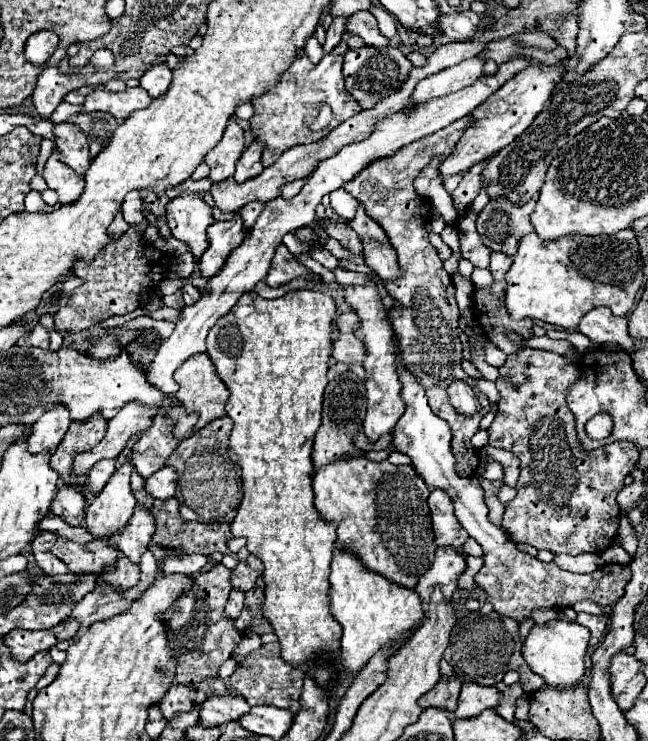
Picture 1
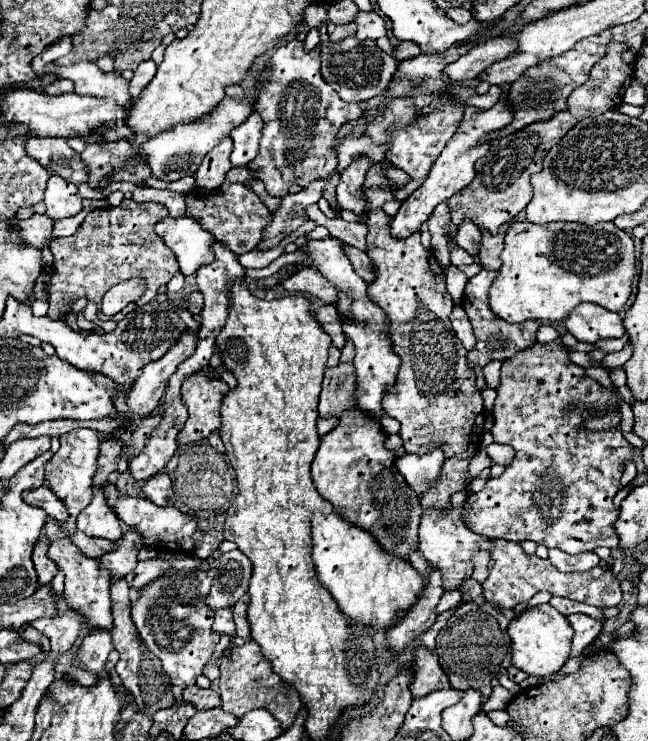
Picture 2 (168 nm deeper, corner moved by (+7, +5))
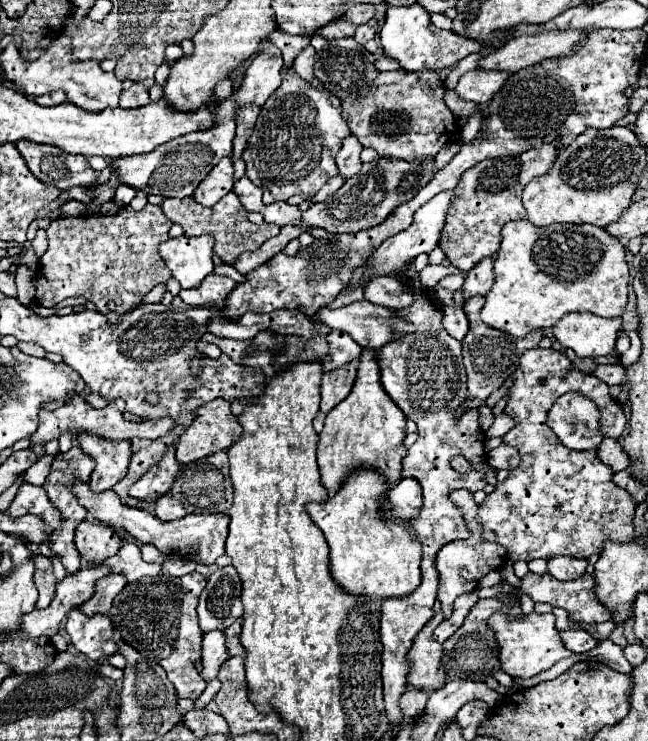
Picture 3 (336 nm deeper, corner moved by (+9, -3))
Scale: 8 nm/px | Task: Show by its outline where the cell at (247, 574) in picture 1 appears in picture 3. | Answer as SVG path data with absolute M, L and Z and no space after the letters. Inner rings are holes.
M232 565L218 567L200 595L198 619L204 633L226 629L234 619L242 617L242 581Z

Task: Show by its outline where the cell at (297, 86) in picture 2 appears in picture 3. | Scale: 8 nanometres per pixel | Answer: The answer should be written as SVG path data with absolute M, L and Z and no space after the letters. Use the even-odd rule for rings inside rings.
M294 67L282 69L282 85L268 97L254 133L242 153L246 177L263 189L263 203L286 201L292 195L314 197L320 187L338 175L336 153L350 127L340 113L340 99L334 99L318 79L302 81Z

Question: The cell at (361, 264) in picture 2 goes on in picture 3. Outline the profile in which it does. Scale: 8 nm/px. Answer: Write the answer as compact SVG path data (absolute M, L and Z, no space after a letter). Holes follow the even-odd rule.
M372 277L364 287L364 299L388 309L404 309L414 301L412 293L394 277Z

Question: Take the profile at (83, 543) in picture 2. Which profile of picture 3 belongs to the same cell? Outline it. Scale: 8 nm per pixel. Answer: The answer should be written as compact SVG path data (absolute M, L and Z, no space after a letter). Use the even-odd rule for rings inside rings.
M126 541L114 557L108 557L100 565L110 567L110 571L114 571L114 573L124 573L128 577L128 581L138 581L146 575L160 573L160 565L146 563L140 557L140 547L136 543L130 543L130 541Z

